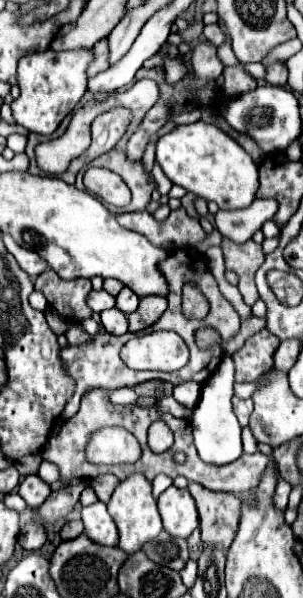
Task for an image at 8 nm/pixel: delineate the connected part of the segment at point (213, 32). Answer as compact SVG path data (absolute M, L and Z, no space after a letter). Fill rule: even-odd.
M219 24L205 26L205 30L203 30L203 36L205 36L205 40L213 42L215 46L221 46L221 44L225 42L225 34L223 34L223 30L219 28Z

